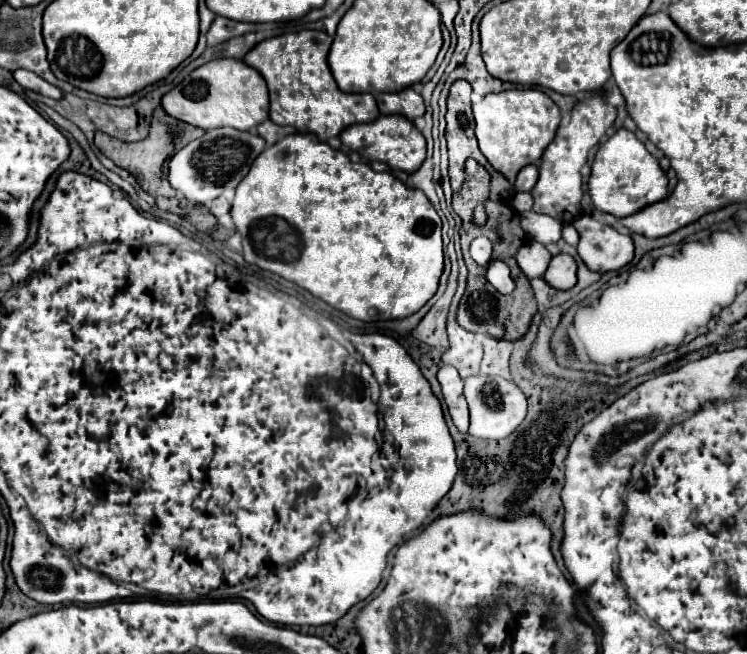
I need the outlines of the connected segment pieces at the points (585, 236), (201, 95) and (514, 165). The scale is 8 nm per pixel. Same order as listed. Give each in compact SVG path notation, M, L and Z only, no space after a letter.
M591 215L579 217L573 225L579 231L579 257L591 271L615 271L633 261L635 247L631 237L591 219Z
M217 59L217 61L211 61L211 63L191 71L191 75L187 75L183 79L183 83L179 83L175 89L165 93L161 99L161 105L167 115L171 115L179 121L185 121L189 125L195 125L201 129L233 127L233 129L241 129L241 131L253 131L261 121L269 119L269 103L269 90L261 73L237 59Z
M507 89L489 93L481 101L473 103L473 115L481 153L509 181L515 179L521 167L539 161L543 149L551 143L561 123L559 107L539 89Z

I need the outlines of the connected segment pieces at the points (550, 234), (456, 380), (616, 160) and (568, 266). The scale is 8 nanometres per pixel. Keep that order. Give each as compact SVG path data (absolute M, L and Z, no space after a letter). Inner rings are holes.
M525 211L525 213L521 213L521 227L529 239L549 245L549 243L557 243L561 239L563 223L549 215Z
M443 365L437 373L437 379L441 383L443 397L449 407L449 415L453 419L453 425L459 429L459 433L467 433L469 411L467 411L467 401L463 397L463 379L459 377L457 369L453 369L451 365Z
M621 127L597 149L593 171L589 177L589 195L597 211L611 213L615 217L627 217L643 209L645 205L663 201L669 195L667 175L661 169L657 157L647 151L647 147L635 137L635 133Z
M559 253L551 259L543 279L555 289L571 289L577 283L577 263L571 255Z

